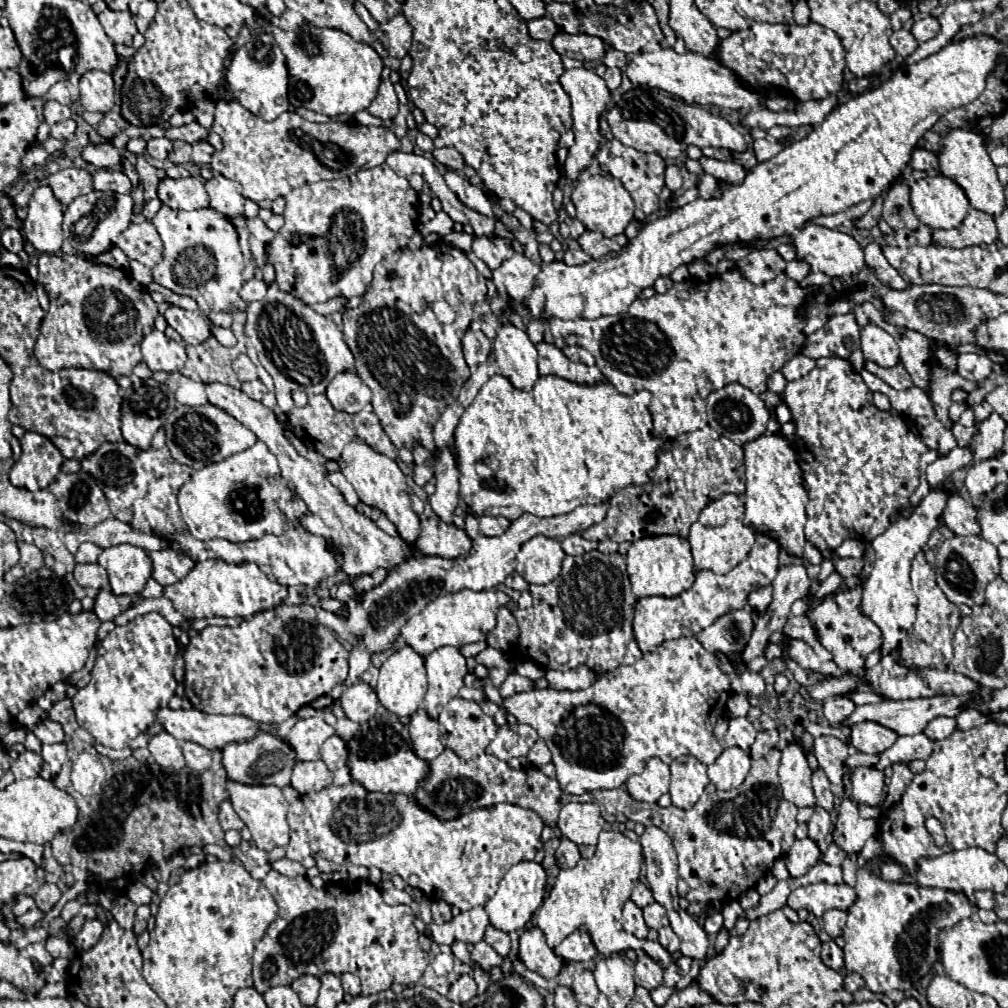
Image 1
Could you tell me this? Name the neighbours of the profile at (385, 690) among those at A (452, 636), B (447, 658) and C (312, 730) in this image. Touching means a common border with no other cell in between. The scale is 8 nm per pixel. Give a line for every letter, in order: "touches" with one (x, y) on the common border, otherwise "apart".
A: touches (409, 646)
B: touches (426, 682)
C: apart

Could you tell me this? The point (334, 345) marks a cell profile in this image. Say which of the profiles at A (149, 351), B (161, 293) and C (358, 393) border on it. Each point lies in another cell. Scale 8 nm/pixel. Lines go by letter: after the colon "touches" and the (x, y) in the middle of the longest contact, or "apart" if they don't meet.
A: apart
B: apart
C: touches (335, 376)

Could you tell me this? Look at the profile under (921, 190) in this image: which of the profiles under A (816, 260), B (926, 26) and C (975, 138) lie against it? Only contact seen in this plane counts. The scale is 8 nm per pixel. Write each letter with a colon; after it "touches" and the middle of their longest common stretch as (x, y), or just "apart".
A: apart
B: apart
C: touches (957, 185)

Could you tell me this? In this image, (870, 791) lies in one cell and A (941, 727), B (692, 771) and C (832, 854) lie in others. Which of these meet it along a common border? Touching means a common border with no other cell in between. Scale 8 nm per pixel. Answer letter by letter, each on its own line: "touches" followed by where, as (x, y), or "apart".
A: apart
B: apart
C: apart

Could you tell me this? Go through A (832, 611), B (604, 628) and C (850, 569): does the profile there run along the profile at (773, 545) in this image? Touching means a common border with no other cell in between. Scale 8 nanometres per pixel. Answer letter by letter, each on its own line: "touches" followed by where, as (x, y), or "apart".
A: apart
B: touches (632, 629)
C: apart

